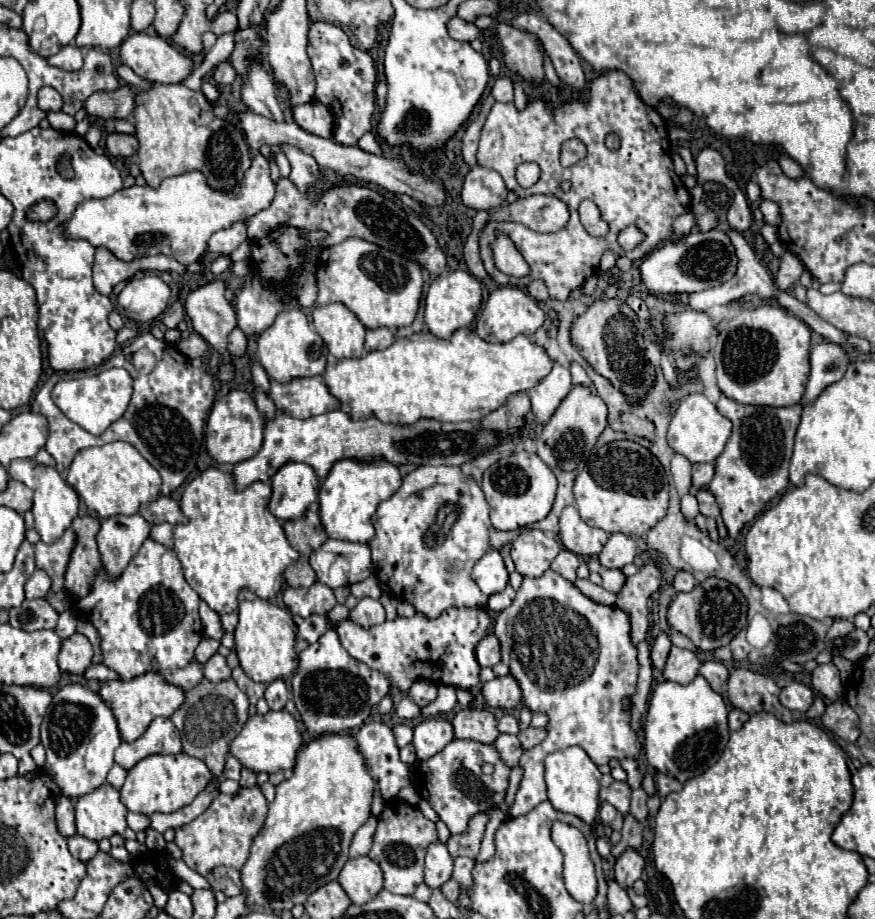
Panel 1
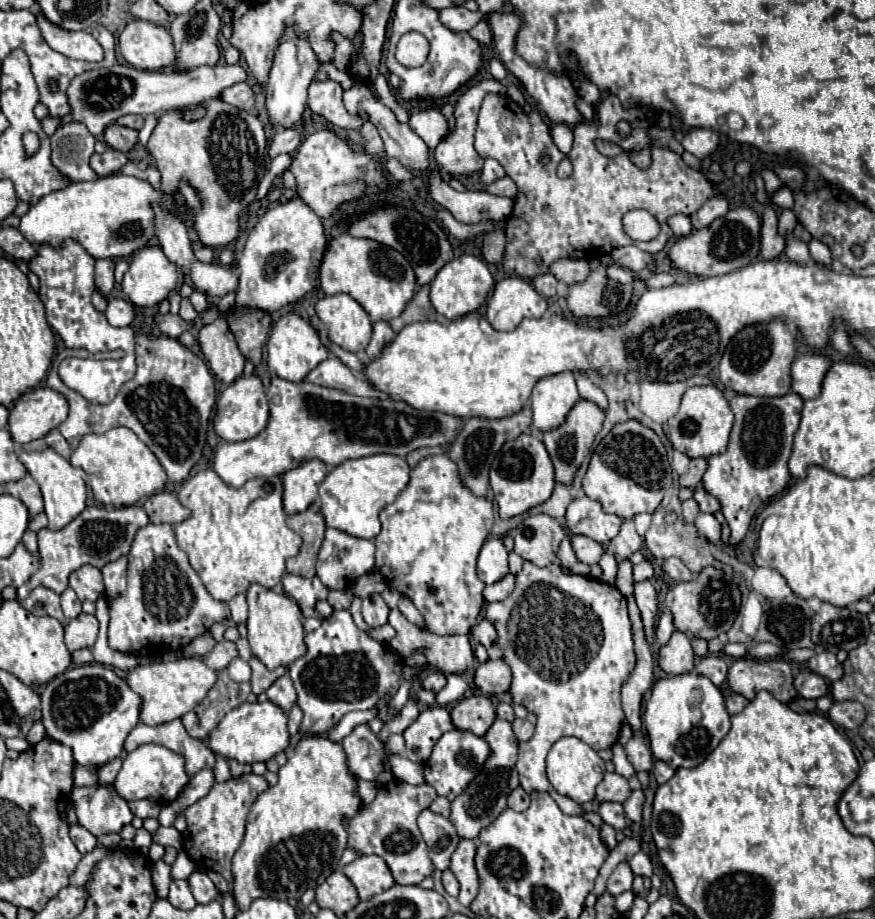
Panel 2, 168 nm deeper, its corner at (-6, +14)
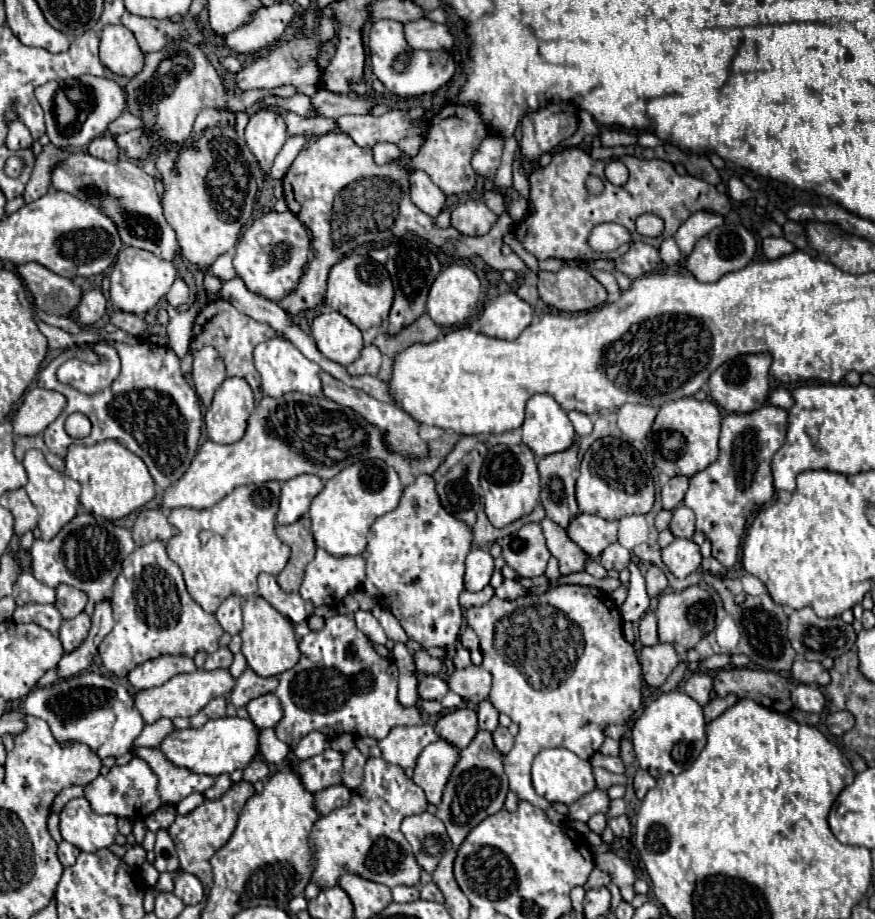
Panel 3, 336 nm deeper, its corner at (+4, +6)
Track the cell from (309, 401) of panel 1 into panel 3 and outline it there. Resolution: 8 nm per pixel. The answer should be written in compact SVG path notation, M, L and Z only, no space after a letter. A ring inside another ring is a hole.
M326 372L320 374L320 380L322 380L322 390L324 390L326 398L334 400L340 406L356 410L366 422L372 422L372 426L376 426L384 434L384 444L388 446L390 454L400 454L404 460L428 458L430 450L428 450L428 444L424 440L420 440L420 436L418 436L418 422L410 414L406 414L402 408L398 408L392 402L380 402L380 400L372 398L370 394L366 394L364 390L356 390L352 386L344 386L344 382L332 378Z

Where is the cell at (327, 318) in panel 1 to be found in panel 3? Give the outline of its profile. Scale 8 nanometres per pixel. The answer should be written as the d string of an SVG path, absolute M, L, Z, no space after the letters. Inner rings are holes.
M324 310L312 322L310 336L318 350L340 366L352 364L362 350L362 332L340 312Z

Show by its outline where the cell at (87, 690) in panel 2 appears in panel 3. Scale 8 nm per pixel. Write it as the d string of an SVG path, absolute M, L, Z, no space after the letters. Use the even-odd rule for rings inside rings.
M82 672L52 686L32 690L24 700L24 712L46 720L58 742L88 744L102 760L126 754L144 728L144 720L134 706L134 696L122 684L94 672Z

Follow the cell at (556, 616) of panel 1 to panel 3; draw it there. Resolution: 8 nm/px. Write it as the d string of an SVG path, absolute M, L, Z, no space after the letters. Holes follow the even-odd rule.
M566 584L542 596L528 594L518 600L500 600L494 596L484 606L468 608L466 622L480 638L480 652L484 656L482 666L492 674L488 700L520 728L514 738L514 748L504 756L504 772L510 780L510 790L514 790L520 800L526 800L536 808L550 808L550 802L538 796L532 786L530 768L534 756L544 748L562 746L582 760L590 760L604 742L606 726L630 722L636 708L642 704L642 672L634 646L622 636L622 616L618 606L604 590Z

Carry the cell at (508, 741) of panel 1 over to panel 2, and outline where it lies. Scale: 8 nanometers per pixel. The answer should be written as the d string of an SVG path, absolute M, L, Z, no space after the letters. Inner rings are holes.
M496 720L490 730L486 732L484 740L492 748L492 756L484 764L482 772L472 780L472 784L452 802L450 822L456 826L460 838L476 838L482 828L486 828L498 814L506 808L508 794L518 786L518 772L516 772L516 758L518 758L518 740L514 738L512 726L506 720Z

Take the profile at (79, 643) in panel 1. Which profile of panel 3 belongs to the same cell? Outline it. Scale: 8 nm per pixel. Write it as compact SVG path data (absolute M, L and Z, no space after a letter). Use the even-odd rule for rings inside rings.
M80 612L76 618L64 620L60 626L60 642L64 646L66 652L72 652L74 648L78 648L90 630L90 616L86 612Z

